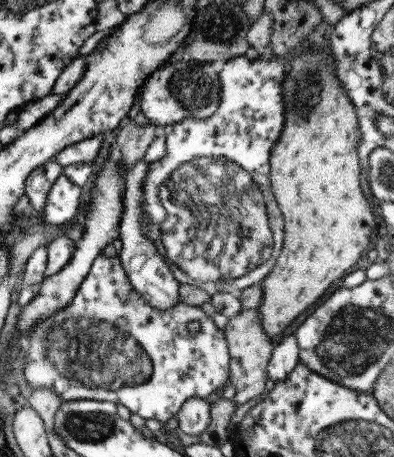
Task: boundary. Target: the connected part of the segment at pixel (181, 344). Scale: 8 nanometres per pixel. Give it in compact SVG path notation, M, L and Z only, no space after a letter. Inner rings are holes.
M98 253L92 264L90 265L90 270L84 276L84 280L78 285L72 301L68 305L54 311L50 317L44 317L34 323L28 333L28 342L23 343L22 352L19 357L22 357L22 370L24 374L24 380L30 388L34 389L47 389L50 393L53 393L61 402L65 401L78 401L78 400L90 400L90 401L106 401L117 403L118 406L124 406L130 411L130 413L138 414L145 420L154 419L160 424L166 423L170 418L175 417L178 410L192 398L198 398L202 401L210 403L215 399L222 391L223 385L228 381L228 349L226 344L226 339L222 329L218 329L212 319L208 317L199 306L188 305L184 301L178 301L172 305L172 307L162 311L160 309L155 309L154 307L148 305L136 291L134 287L130 285L124 269L122 269L122 263L118 259L117 255L112 257L106 257L102 253ZM188 322L196 322L198 324L198 332L192 335L188 332L186 324Z

